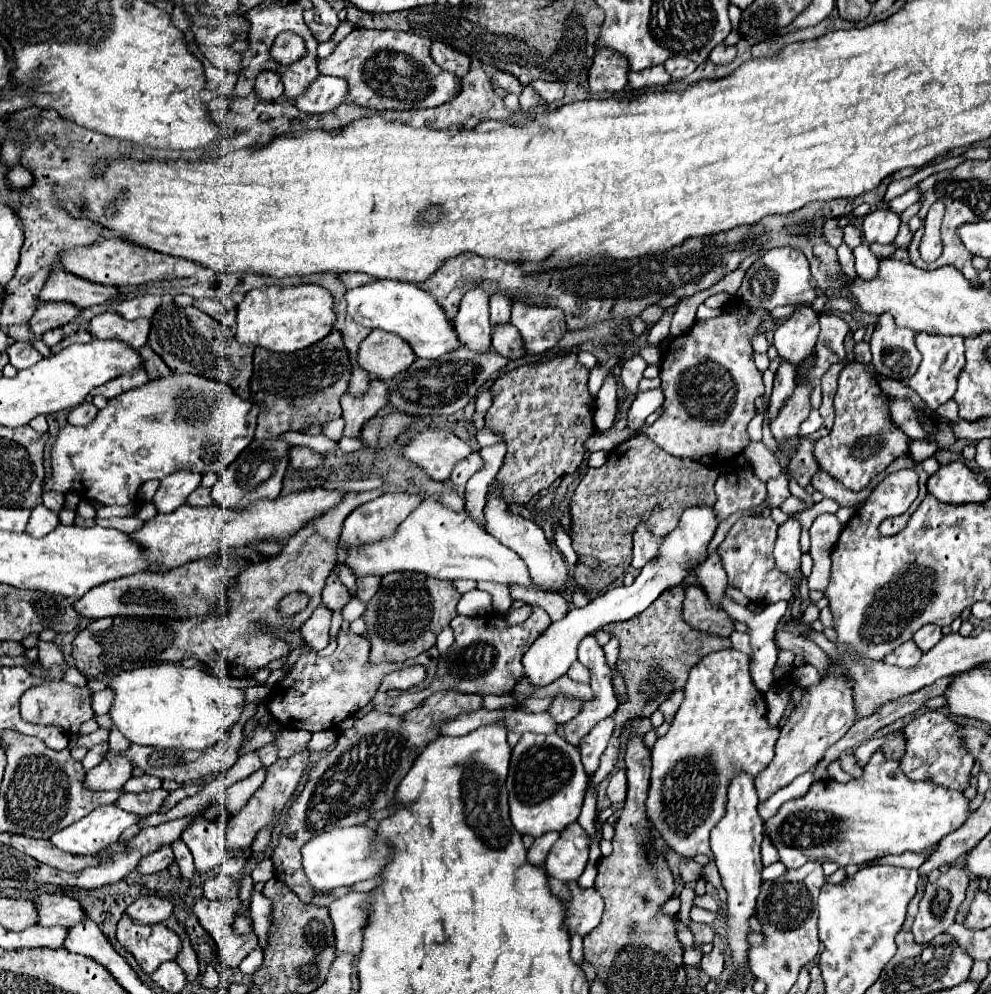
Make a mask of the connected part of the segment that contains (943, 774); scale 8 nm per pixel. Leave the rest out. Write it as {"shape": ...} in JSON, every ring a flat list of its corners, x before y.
{"shape":[[925,712,911,720,905,726,907,750,901,758,901,770,911,780,929,780,933,784,941,784,943,788,963,792,969,786,971,768,973,768,973,756,967,754,967,750,959,744,957,736,957,722,953,722,949,716,941,712]]}

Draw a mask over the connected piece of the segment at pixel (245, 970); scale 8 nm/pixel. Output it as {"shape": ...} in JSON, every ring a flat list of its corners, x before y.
{"shape":[[255,948,241,964,239,964,239,972,243,974,243,978,253,978,255,972,261,968,263,964,263,952,261,948]]}

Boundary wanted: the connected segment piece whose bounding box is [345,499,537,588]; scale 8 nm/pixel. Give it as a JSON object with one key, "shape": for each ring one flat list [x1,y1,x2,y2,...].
{"shape":[[424,499,424,501,403,520,395,536,383,538,375,544,359,544,345,546,349,550,347,566,355,572,355,576,385,576,389,572,413,570,423,572,433,578,469,578,469,580,489,580,505,586,525,586,537,588,529,576,525,562,517,556,517,552,505,548,497,538,481,528,464,511,454,512,441,503]]}

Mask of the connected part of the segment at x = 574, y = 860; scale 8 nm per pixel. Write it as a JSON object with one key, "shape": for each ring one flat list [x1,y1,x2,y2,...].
{"shape":[[569,824,569,828,565,828,565,832,561,832,559,840,553,844,545,860,545,870,549,876,561,882,573,882,583,874,587,860,589,834,579,824]]}

